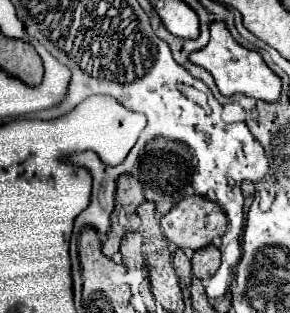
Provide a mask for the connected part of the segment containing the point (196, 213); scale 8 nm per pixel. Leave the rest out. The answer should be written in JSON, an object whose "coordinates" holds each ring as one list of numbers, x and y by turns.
{"coordinates":[[199,195,183,197,173,209,161,217,163,233,179,249,201,249,227,229,223,209]]}

